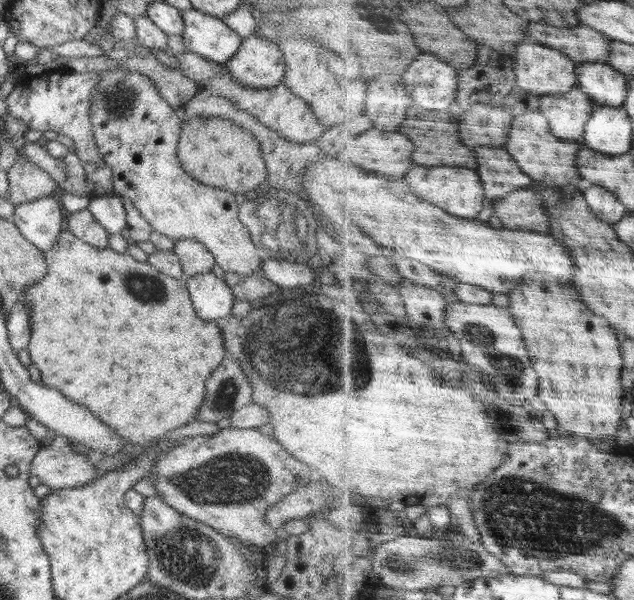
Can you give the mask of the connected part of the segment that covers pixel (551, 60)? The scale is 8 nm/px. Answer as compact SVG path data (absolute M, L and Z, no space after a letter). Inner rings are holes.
M524 42L514 56L519 85L537 97L546 94L566 94L580 85L579 64L559 48L536 42Z

